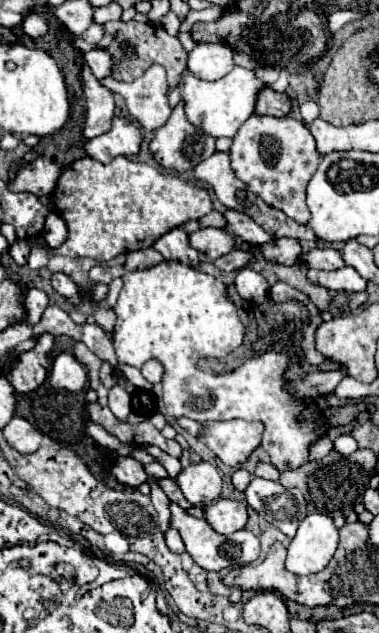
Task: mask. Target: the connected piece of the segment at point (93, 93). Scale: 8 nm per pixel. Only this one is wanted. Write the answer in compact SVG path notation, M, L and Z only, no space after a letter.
M88 65L82 67L82 89L86 97L86 123L84 123L84 137L92 139L112 129L114 121L114 93L100 83L90 71Z

